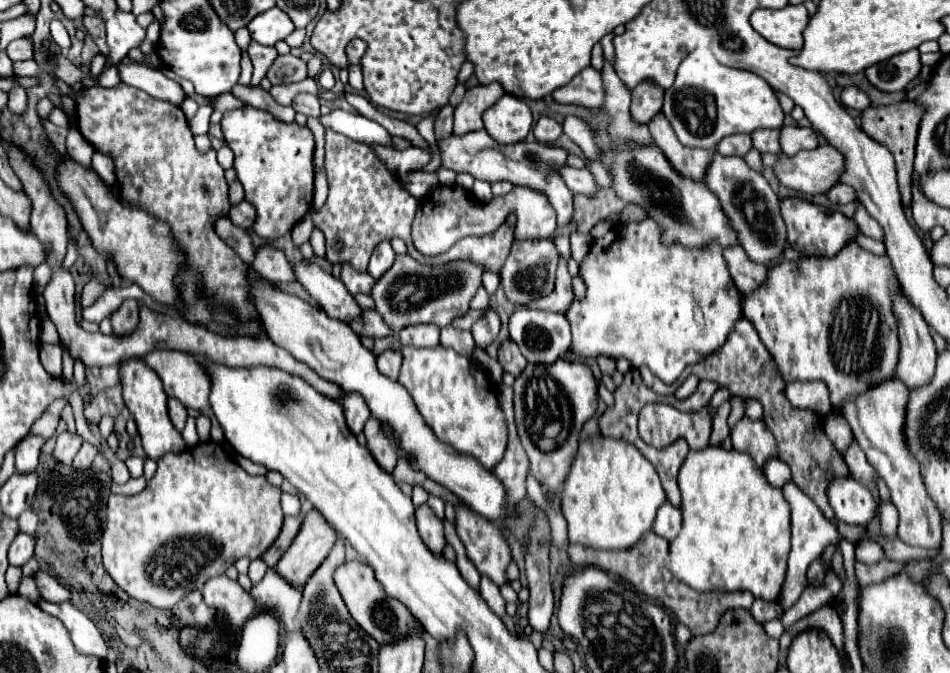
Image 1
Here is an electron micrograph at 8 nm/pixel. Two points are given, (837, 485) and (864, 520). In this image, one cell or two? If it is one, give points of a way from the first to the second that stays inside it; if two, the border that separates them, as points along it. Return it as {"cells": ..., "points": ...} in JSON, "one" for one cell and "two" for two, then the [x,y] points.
{"cells":"one","points":[[838,508],[856,515]]}

